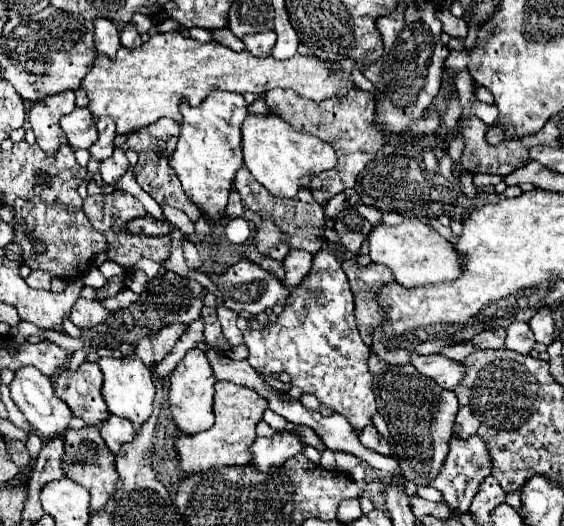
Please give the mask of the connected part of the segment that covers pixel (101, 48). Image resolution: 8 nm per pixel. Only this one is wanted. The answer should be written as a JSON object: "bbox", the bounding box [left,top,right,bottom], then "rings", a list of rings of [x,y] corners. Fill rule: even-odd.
{"bbox":[93,18,121,58],"rings":[[[95,18],[93,26],[95,26],[97,54],[107,54],[109,58],[115,58],[115,52],[121,48],[117,24],[109,18]]]}

